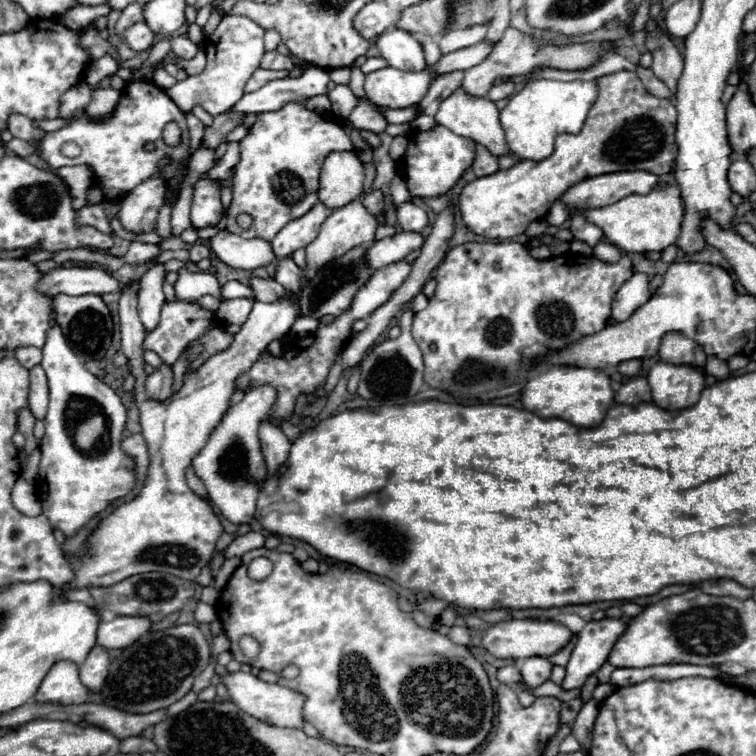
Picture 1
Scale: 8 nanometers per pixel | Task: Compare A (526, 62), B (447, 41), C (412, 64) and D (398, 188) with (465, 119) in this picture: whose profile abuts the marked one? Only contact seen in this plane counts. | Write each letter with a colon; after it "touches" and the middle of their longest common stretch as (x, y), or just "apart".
A: touches (472, 95)
B: apart
C: apart
D: apart

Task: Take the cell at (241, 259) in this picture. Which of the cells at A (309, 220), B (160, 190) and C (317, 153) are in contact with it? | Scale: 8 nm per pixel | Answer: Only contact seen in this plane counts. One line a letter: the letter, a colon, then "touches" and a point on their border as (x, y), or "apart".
A: touches (272, 250)
B: apart
C: touches (246, 238)

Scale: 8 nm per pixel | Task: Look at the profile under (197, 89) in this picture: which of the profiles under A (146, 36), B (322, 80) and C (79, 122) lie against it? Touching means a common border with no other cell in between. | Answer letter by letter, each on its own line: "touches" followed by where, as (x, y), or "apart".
A: apart
B: touches (236, 101)
C: touches (173, 101)

